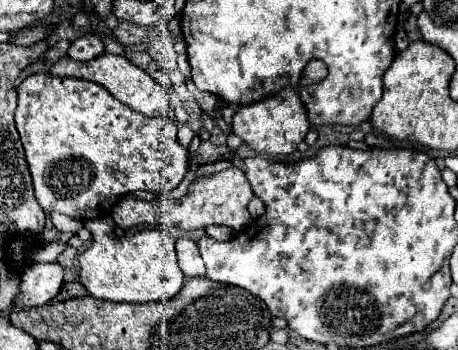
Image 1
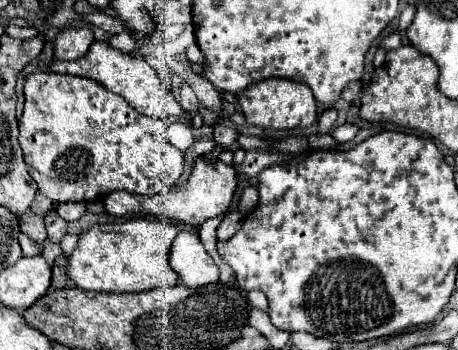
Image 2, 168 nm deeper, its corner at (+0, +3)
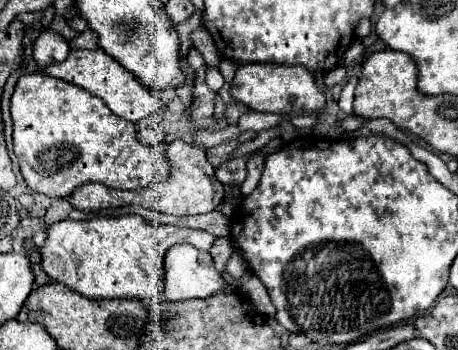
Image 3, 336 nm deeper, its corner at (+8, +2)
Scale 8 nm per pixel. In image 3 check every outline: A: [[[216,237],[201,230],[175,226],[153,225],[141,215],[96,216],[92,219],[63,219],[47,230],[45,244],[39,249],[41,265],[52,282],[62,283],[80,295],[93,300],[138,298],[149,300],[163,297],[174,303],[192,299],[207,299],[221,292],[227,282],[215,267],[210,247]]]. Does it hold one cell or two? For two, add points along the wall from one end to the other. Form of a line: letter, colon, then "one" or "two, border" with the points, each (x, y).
A: two, border (208, 252), (185, 242), (172, 244), (165, 251), (163, 257), (164, 288), (162, 296)

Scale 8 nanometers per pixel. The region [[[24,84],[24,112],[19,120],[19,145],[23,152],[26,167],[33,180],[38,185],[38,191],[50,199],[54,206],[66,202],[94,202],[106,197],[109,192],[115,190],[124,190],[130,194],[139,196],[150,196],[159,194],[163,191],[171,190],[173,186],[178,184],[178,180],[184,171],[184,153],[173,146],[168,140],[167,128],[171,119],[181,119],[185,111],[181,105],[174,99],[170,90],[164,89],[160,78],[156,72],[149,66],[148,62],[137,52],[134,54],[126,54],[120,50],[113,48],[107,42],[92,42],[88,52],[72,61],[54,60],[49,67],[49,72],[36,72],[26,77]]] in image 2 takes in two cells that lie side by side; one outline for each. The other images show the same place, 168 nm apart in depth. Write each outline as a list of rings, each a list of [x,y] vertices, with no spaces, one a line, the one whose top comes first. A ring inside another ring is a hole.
[[[94,40],[84,56],[72,61],[54,60],[50,64],[49,71],[99,82],[106,90],[124,98],[129,107],[134,108],[139,114],[146,117],[180,120],[185,113],[178,101],[174,99],[171,91],[164,89],[156,72],[138,51],[134,54],[126,54],[126,52],[113,48],[107,42]]]
[[[49,71],[29,74],[25,82],[23,90],[25,96],[24,112],[19,120],[18,141],[23,152],[26,167],[28,167],[29,173],[36,182],[36,185],[38,185],[38,191],[40,190],[45,197],[50,199],[54,203],[54,206],[64,202],[94,202],[104,199],[109,192],[114,192],[115,190],[124,190],[125,192],[139,196],[150,196],[171,190],[173,186],[178,184],[178,180],[180,180],[184,171],[184,153],[178,150],[178,148],[175,148],[172,142],[168,140],[167,128],[169,126],[169,119],[150,118],[139,114],[137,110],[129,107],[128,102],[124,98],[106,90],[99,82],[88,78],[69,74],[57,74]]]

